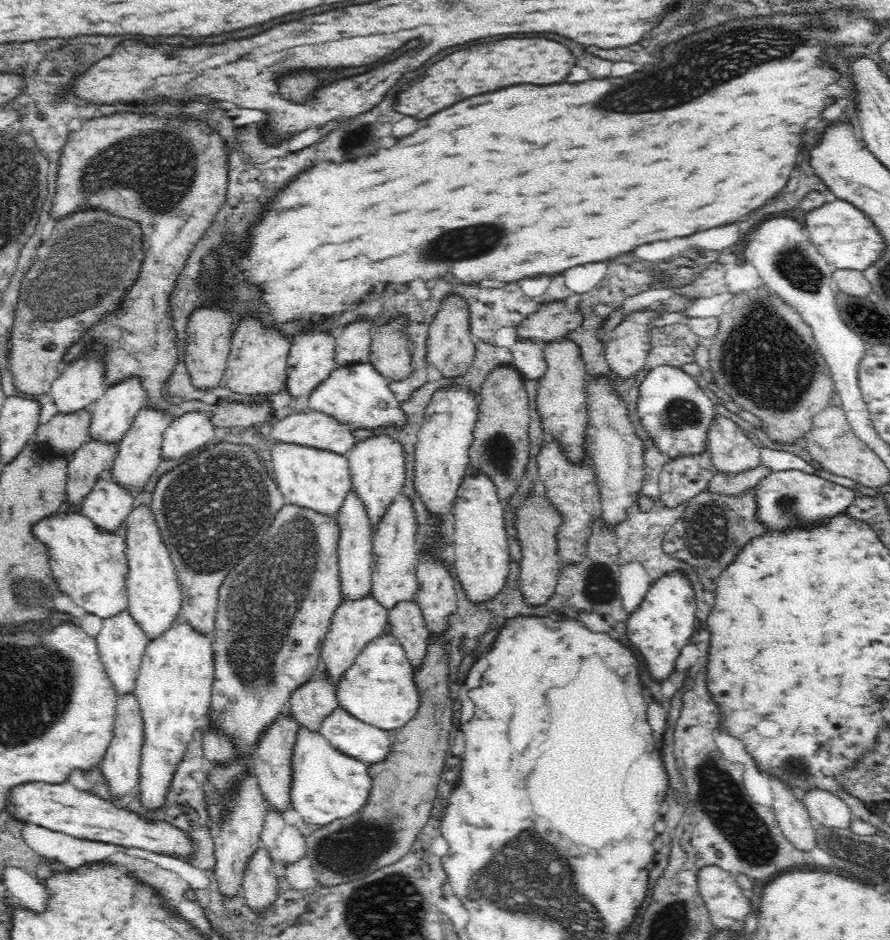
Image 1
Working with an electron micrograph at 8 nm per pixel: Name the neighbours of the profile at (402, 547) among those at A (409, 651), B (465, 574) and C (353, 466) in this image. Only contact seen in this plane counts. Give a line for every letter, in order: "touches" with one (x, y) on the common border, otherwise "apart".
A: touches (398, 602)
B: apart
C: touches (385, 511)

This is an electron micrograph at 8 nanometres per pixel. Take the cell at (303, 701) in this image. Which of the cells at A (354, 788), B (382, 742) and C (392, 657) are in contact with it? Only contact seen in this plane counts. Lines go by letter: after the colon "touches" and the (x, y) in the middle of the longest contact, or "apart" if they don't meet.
A: touches (307, 729)
B: touches (324, 716)
C: touches (335, 696)

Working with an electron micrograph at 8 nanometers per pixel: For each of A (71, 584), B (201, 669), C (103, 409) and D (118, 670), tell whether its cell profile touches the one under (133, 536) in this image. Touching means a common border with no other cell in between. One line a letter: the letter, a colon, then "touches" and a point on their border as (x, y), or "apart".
A: touches (125, 573)
B: touches (164, 631)
C: apart
D: touches (136, 625)

